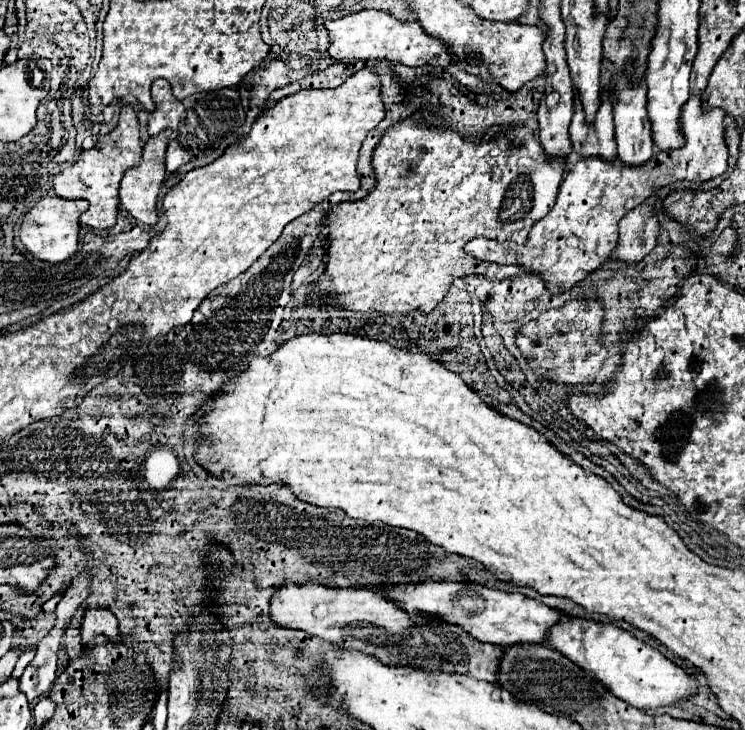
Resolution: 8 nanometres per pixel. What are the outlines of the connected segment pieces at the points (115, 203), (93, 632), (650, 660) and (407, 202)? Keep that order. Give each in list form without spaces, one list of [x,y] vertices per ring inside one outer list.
[[[123,106],[119,114],[117,126],[117,140],[103,138],[91,150],[83,150],[79,160],[67,168],[65,172],[57,174],[53,180],[53,190],[59,198],[77,200],[83,198],[89,202],[89,210],[81,214],[81,224],[91,226],[95,230],[107,230],[115,226],[117,212],[119,212],[119,184],[123,174],[141,162],[141,138],[139,138],[139,122],[131,106]]]
[[[105,608],[97,610],[87,610],[81,626],[81,638],[85,648],[93,648],[93,638],[105,636],[107,640],[117,642],[119,640],[119,630],[117,630],[117,620],[113,620],[113,614]]]
[[[563,614],[555,628],[549,628],[545,638],[551,648],[573,660],[587,674],[593,674],[617,698],[639,710],[669,706],[677,700],[687,700],[687,696],[697,688],[697,682],[685,670],[667,660],[659,650],[651,648],[643,640],[613,624],[601,624],[589,618]]]
[[[511,126],[489,142],[469,142],[469,138],[453,130],[439,130],[417,150],[395,144],[395,132],[389,130],[375,148],[371,164],[377,178],[373,192],[359,202],[345,202],[325,212],[325,272],[307,294],[305,304],[343,306],[355,312],[375,310],[383,314],[407,314],[419,310],[431,314],[455,278],[475,274],[505,280],[505,266],[475,260],[463,246],[477,236],[525,244],[529,228],[553,208],[565,172],[561,160],[547,160],[539,140],[527,126]]]

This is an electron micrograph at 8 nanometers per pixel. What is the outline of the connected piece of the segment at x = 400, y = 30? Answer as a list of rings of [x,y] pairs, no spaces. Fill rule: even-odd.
[[[361,10],[355,14],[347,14],[339,20],[325,22],[329,34],[329,56],[345,64],[349,60],[397,60],[405,66],[441,66],[451,64],[451,56],[445,50],[445,44],[431,38],[423,32],[417,22],[399,22],[393,16],[379,10]]]

